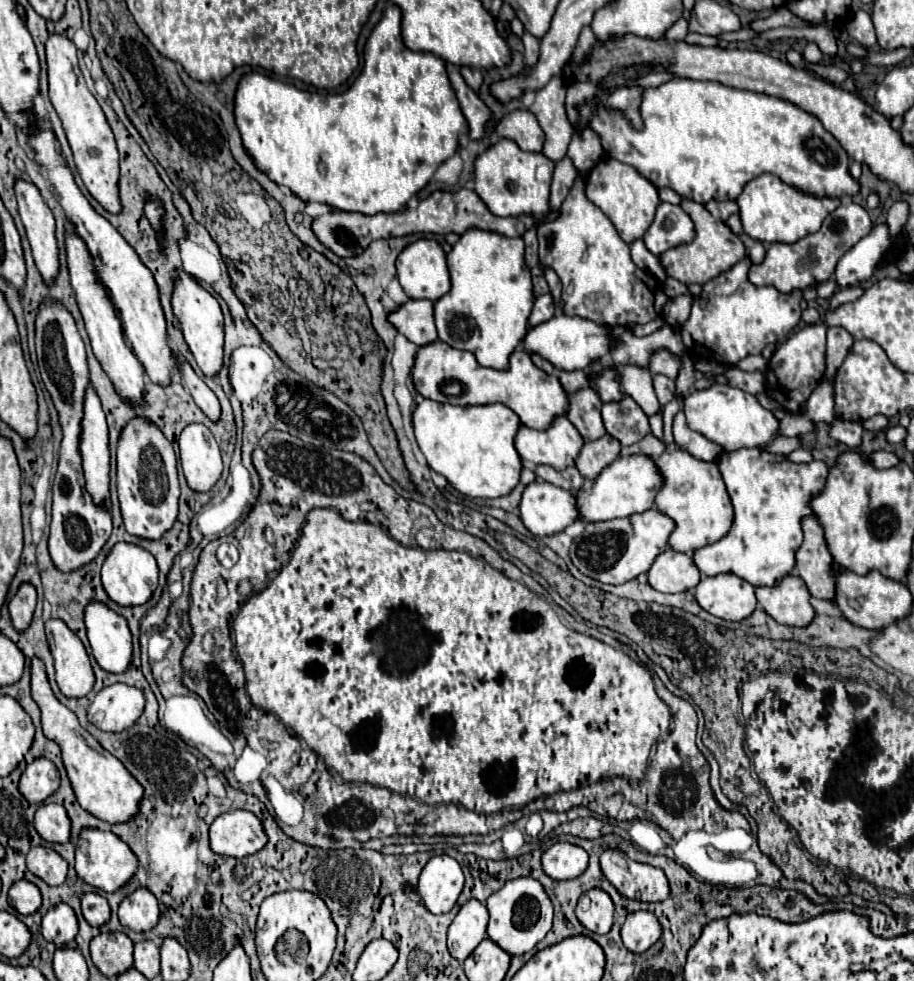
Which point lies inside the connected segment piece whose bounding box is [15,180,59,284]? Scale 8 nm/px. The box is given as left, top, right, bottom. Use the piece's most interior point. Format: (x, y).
(37, 218)

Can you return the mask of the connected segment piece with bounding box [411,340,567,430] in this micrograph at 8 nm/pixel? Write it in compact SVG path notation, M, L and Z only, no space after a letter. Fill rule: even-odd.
M435 340L431 344L419 346L415 354L415 364L411 368L411 378L417 394L421 394L423 398L455 406L501 402L519 416L521 424L535 430L545 430L557 414L565 414L567 410L567 394L563 392L559 380L539 370L531 362L523 346L517 346L513 350L507 370L493 370L479 366L471 352L451 348L449 344Z

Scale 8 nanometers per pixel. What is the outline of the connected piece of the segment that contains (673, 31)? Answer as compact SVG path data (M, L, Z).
M681 16L667 32L665 32L665 38L667 40L683 40L687 36L687 18Z

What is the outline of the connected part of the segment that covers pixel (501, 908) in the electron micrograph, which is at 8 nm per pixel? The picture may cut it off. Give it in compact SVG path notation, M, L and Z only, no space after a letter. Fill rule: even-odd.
M517 878L505 882L501 890L489 896L487 908L491 914L487 936L509 956L521 956L533 950L553 926L553 904L535 878Z

